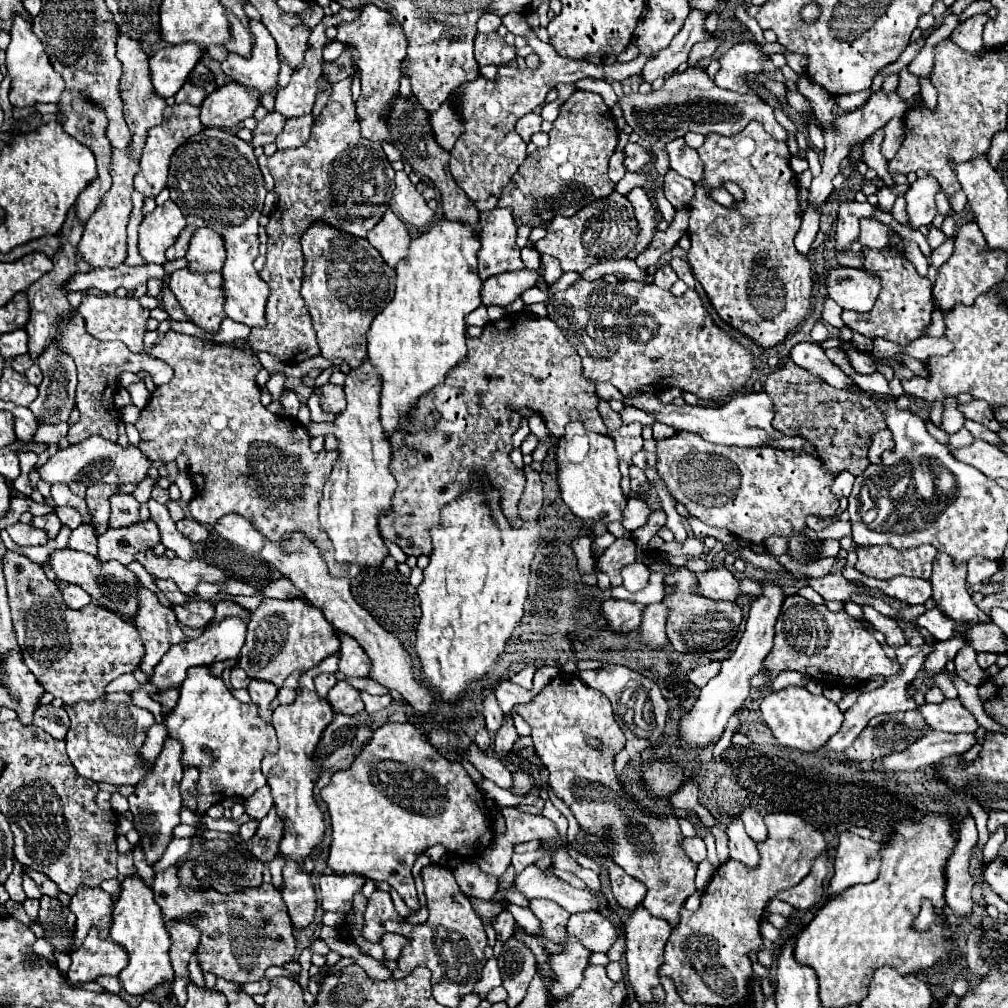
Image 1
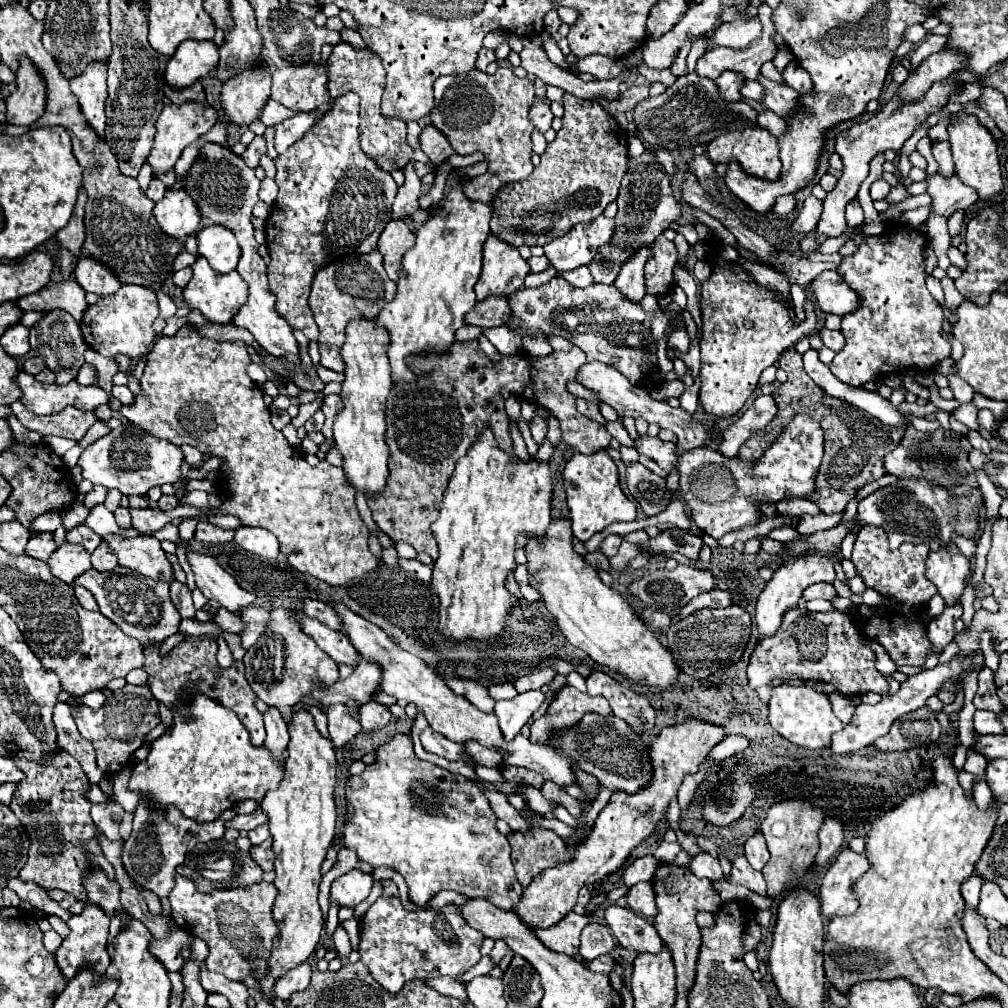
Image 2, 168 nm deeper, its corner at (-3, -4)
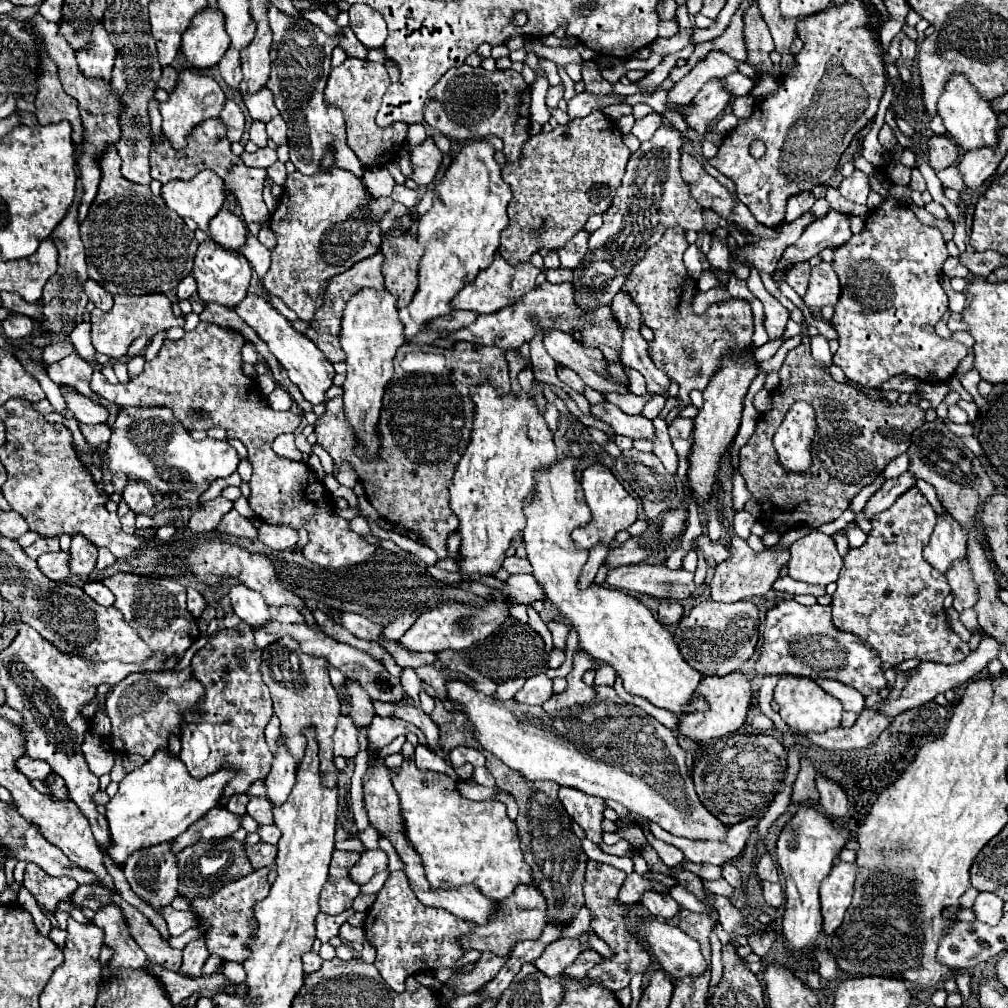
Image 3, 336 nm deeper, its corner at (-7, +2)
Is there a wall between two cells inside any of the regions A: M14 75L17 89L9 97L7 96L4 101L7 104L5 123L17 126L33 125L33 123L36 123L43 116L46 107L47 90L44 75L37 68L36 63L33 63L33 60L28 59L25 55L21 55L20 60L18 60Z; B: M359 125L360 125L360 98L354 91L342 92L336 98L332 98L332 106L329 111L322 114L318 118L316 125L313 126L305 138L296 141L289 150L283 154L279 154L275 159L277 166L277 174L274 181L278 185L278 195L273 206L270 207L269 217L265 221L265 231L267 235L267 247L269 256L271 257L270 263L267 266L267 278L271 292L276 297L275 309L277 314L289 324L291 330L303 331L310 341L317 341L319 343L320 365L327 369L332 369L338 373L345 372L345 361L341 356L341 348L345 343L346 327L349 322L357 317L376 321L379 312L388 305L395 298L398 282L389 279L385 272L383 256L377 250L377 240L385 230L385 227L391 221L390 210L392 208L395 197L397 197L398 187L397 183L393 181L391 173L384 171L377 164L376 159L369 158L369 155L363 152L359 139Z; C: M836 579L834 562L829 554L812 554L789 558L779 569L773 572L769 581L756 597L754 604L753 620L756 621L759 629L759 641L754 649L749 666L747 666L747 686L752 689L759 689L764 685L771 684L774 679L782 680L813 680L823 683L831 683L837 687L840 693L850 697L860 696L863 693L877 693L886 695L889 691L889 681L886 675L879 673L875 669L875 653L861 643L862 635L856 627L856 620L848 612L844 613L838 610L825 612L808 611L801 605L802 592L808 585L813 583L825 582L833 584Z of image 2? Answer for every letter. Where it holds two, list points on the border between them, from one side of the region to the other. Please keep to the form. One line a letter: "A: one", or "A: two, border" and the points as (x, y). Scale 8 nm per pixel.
A: one
B: two, border (376, 250), (337, 257), (314, 271), (307, 303), (318, 327), (318, 341)
C: two, border (800, 606), (790, 608), (783, 615), (776, 631), (770, 636), (759, 640)

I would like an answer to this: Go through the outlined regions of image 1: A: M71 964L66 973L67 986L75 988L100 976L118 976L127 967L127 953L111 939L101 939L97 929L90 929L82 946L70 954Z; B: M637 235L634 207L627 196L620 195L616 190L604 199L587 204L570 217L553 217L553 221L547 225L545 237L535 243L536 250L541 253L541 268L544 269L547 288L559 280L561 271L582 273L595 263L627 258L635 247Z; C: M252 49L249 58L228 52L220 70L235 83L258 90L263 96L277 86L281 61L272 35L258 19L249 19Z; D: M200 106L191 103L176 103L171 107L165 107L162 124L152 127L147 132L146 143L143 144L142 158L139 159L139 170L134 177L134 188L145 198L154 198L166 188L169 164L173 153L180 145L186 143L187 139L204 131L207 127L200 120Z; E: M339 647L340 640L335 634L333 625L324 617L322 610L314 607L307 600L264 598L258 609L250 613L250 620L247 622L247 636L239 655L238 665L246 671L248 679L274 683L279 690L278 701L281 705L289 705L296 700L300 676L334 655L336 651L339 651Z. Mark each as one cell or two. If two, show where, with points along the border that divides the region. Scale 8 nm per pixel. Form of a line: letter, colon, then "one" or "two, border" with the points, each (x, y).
A: one
B: two, border (541, 255), (549, 254), (554, 257), (558, 262), (560, 271)
C: one
D: one
E: two, border (304, 672), (296, 669), (284, 681), (279, 690)

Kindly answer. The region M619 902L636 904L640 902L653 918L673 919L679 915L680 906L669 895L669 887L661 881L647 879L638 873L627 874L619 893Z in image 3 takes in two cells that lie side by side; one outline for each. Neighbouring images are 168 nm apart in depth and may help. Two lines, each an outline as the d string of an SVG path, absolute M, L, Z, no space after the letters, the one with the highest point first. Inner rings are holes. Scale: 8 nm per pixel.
M638 873L627 874L619 893L619 902L626 904L636 904L643 898L647 891L662 892L669 894L669 887L663 885L661 881L647 879Z
M655 891L645 892L640 903L649 910L653 918L673 919L673 917L679 915L681 908L671 895Z

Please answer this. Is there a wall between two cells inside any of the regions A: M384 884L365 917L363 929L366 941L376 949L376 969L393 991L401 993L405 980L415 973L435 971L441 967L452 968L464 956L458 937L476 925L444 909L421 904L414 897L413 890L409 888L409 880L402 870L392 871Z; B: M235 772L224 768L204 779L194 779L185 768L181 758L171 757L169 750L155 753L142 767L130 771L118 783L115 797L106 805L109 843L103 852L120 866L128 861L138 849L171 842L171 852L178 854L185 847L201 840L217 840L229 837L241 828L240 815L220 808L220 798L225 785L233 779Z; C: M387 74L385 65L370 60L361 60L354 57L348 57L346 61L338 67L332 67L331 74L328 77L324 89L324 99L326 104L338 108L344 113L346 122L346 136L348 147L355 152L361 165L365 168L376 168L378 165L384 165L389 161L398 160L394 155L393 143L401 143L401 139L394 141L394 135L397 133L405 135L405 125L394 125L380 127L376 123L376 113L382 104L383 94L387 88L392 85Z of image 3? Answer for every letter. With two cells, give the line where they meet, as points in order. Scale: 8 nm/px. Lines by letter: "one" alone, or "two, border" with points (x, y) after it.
A: one
B: two, border (219, 806), (211, 808), (170, 841)
C: one

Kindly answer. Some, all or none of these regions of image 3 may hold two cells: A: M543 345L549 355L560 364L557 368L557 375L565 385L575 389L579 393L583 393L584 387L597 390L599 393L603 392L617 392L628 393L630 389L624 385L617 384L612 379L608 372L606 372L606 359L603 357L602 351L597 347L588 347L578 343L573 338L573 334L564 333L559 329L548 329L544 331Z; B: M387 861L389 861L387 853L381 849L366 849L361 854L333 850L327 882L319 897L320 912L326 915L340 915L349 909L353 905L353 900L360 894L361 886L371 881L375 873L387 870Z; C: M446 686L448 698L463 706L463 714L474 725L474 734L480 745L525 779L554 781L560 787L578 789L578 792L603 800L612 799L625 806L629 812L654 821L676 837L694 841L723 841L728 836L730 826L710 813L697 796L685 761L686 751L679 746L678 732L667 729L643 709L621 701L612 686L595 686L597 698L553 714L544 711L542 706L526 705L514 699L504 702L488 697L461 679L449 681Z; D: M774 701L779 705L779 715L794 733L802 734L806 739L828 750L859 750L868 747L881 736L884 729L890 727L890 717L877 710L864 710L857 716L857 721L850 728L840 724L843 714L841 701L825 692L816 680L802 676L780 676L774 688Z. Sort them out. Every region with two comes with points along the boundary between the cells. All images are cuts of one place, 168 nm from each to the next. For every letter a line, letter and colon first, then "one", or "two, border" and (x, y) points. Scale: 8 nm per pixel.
A: two, border (560, 365), (562, 364), (570, 368), (585, 385)
B: two, border (360, 854), (348, 870), (351, 879), (360, 886)
C: one
D: two, border (840, 725), (822, 732), (812, 730), (802, 734)

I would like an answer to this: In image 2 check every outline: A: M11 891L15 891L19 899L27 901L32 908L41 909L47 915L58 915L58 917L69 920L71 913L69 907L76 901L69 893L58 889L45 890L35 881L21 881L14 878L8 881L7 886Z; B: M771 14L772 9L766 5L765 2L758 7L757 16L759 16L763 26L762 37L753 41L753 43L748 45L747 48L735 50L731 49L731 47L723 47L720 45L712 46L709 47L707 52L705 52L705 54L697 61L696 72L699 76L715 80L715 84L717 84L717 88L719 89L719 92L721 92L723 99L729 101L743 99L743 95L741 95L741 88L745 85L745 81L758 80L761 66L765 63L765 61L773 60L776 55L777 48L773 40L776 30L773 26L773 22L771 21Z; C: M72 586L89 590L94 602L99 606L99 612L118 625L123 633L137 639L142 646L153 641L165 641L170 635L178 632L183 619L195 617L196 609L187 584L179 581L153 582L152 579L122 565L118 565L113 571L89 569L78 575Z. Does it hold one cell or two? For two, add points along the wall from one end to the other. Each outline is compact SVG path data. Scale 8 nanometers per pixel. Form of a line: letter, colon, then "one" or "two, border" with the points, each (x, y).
A: two, border (46, 890), (58, 904), (68, 910)
B: two, border (746, 79), (739, 71), (727, 69), (716, 80)
C: two, border (170, 583), (169, 596), (172, 605), (182, 619)

